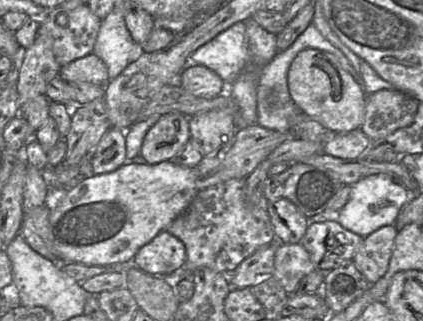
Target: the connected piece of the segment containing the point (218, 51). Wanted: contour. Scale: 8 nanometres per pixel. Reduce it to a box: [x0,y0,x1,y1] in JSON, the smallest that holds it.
[190,22,249,86]

